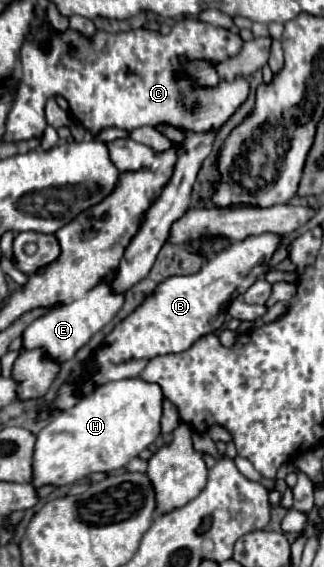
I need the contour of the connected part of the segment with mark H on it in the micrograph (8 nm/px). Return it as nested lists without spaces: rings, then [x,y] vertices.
[[[127,378],[119,382],[107,382],[87,394],[79,404],[55,416],[39,434],[35,442],[35,456],[33,456],[33,474],[31,484],[35,490],[41,486],[67,486],[73,484],[93,472],[113,472],[123,468],[131,458],[139,456],[149,444],[159,436],[159,420],[161,420],[161,402],[163,392],[157,384],[145,382],[141,378]]]

